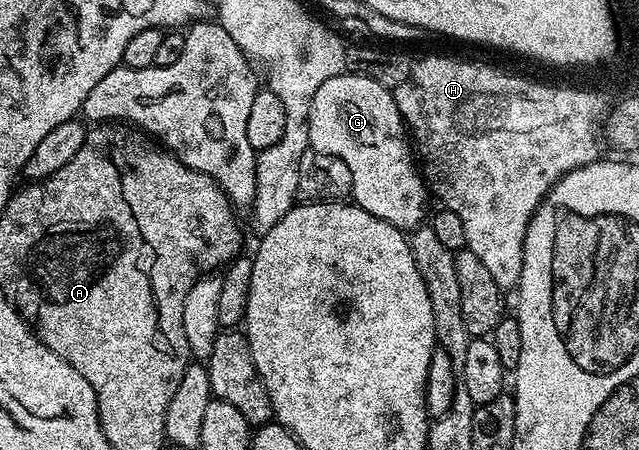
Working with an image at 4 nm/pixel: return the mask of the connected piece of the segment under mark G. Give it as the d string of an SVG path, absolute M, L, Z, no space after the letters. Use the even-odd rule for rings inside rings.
M349 72L324 80L324 84L316 88L316 96L310 98L308 136L310 150L315 155L326 160L339 158L348 164L348 169L352 174L352 198L360 208L364 208L364 212L372 212L372 216L392 224L403 232L413 232L423 225L427 217L428 187L416 165L416 154L412 149L406 124L396 108L396 100L389 89L366 75Z

